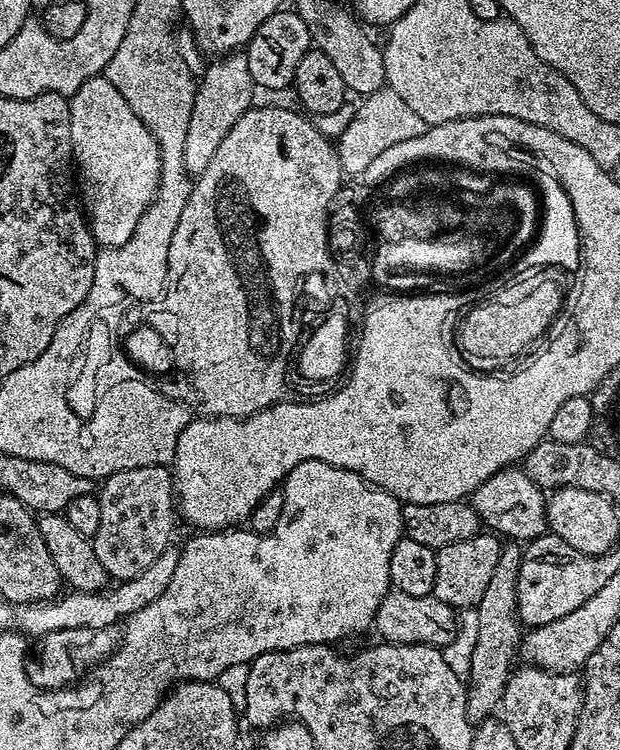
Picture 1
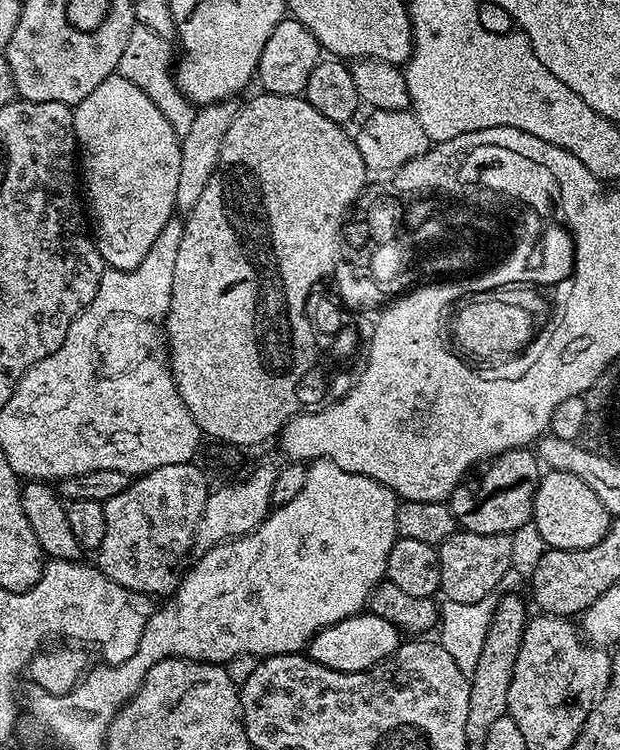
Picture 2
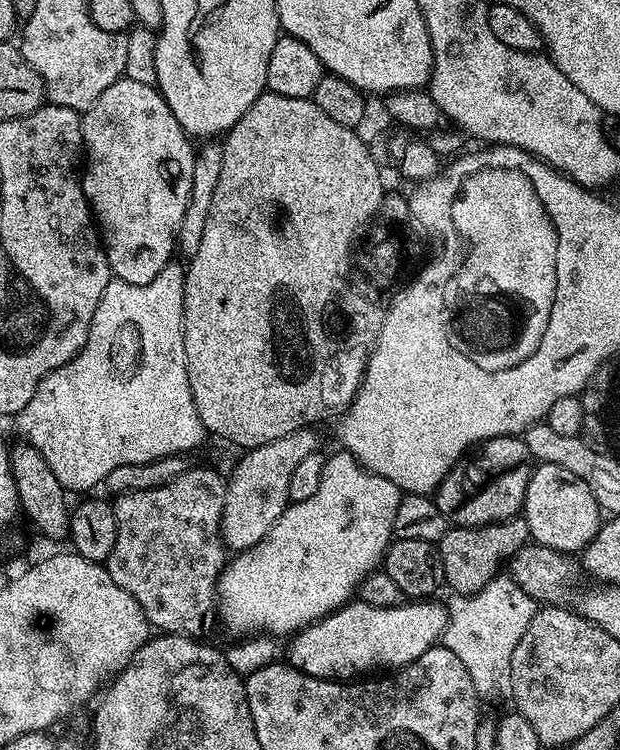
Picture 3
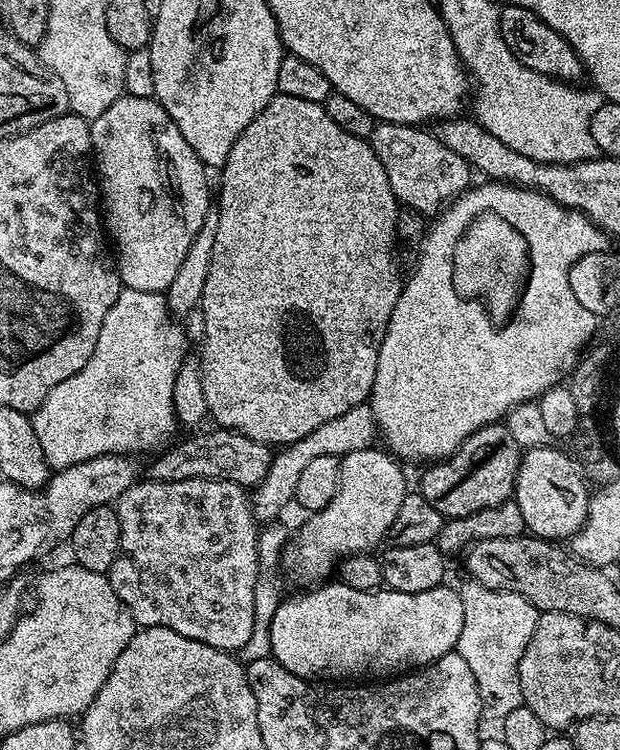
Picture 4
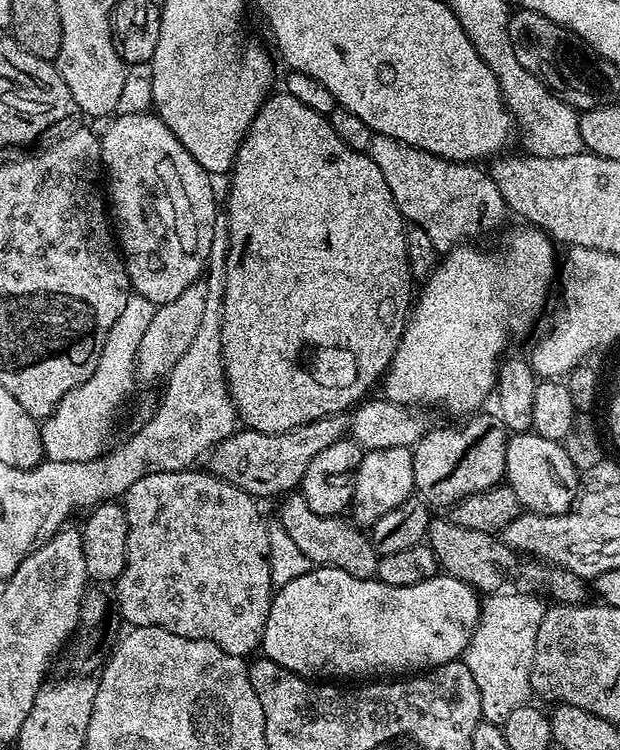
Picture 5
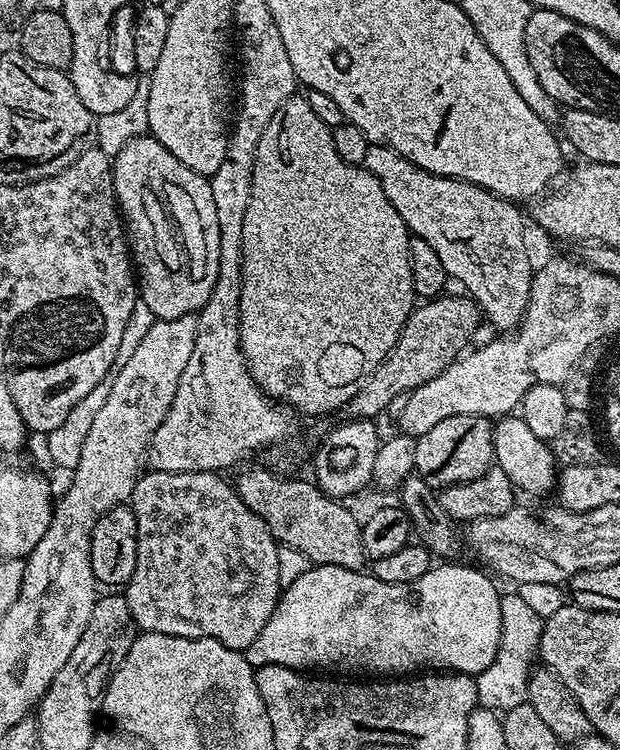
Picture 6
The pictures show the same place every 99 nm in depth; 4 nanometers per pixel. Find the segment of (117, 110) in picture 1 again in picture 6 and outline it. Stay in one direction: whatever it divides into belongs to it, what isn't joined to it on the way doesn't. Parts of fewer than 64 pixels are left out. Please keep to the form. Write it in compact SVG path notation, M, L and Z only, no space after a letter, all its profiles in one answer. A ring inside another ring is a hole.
M138 134L128 140L112 160L112 181L130 241L139 299L150 306L157 320L199 313L214 290L214 282L218 282L218 210L214 210L209 177L190 170L190 166L182 166L182 162L178 162L178 158L174 158L174 154L151 134Z

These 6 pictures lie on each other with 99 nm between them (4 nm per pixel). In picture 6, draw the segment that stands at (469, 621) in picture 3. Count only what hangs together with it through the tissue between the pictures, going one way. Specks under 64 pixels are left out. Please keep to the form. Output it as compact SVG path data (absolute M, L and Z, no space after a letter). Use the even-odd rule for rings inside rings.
M516 592L505 593L500 599L502 606L503 632L498 654L494 662L485 671L480 672L476 681L477 703L486 709L493 709L501 714L509 712L515 706L527 703L529 678L532 673L533 660L537 653L543 619L533 612Z

